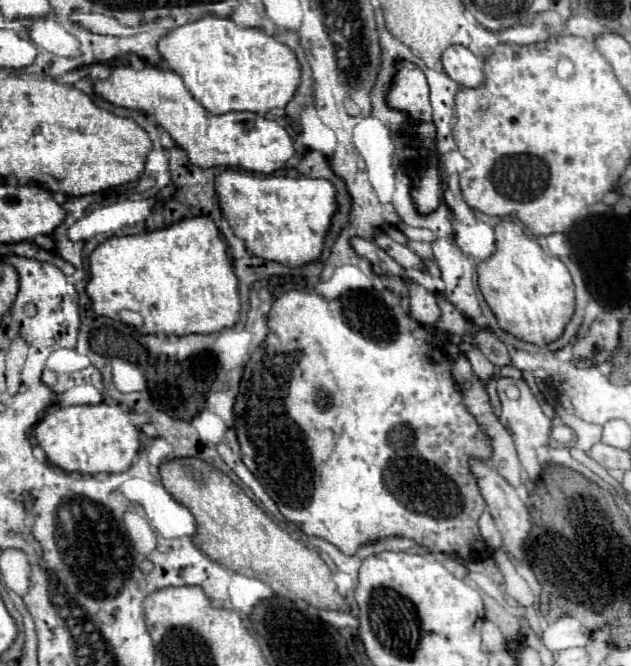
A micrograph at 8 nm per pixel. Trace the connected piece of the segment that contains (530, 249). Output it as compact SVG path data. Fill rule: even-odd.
M502 220L494 226L496 234L496 250L494 254L478 264L478 286L480 292L488 304L488 308L494 312L500 328L524 342L536 344L536 346L548 346L556 338L562 336L564 326L574 314L574 284L566 270L566 266L556 258L542 250L542 246L532 238L518 222L514 220Z

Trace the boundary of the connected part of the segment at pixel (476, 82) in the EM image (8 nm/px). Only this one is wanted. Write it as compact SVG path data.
M450 46L442 54L442 66L444 72L460 86L480 86L484 82L482 74L482 60L476 58L468 48L464 46Z

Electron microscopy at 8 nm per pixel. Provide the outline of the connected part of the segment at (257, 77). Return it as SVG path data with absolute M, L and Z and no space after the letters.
M206 14L200 20L178 26L162 36L158 42L158 52L168 62L170 70L182 76L194 100L198 100L212 114L226 114L232 110L266 114L272 108L284 108L300 84L300 68L296 56L288 46L276 42L260 28L242 28L236 26L230 18L220 18L214 14Z

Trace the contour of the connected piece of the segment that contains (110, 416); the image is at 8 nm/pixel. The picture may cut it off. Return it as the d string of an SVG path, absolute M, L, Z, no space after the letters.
M94 404L94 406L68 406L56 408L44 416L42 422L36 424L36 440L44 450L48 462L78 474L118 474L126 472L132 466L132 460L140 448L138 436L140 430L130 424L128 412L114 404Z

